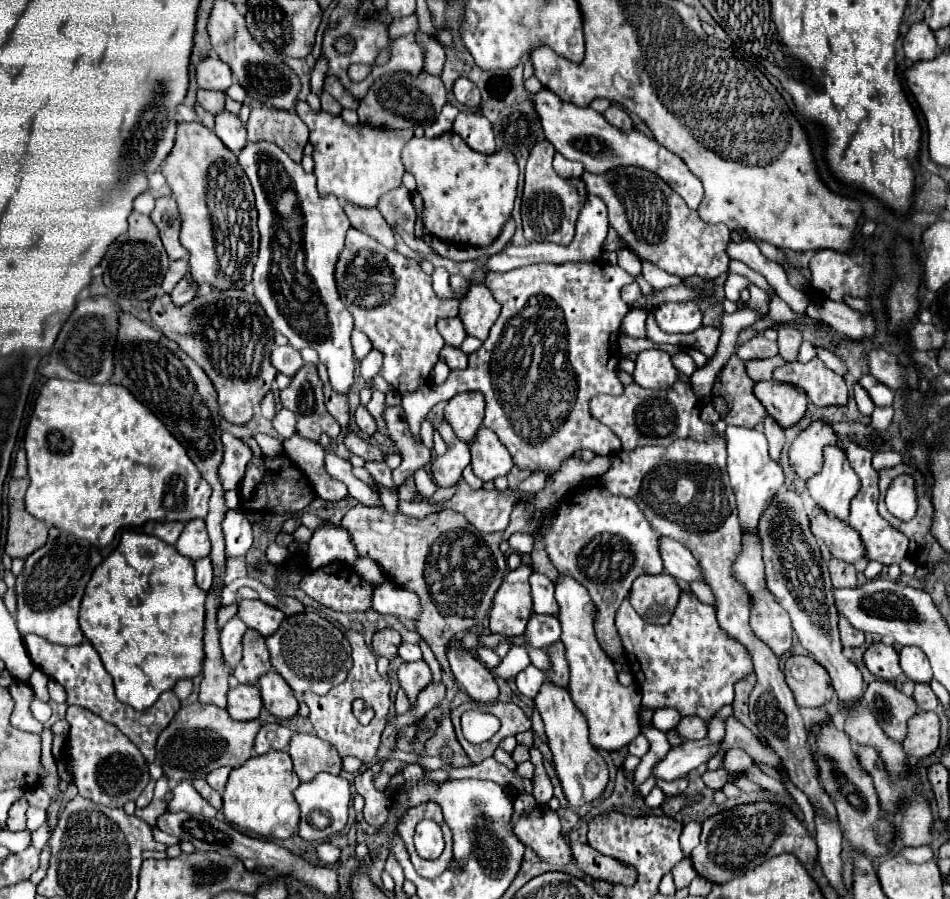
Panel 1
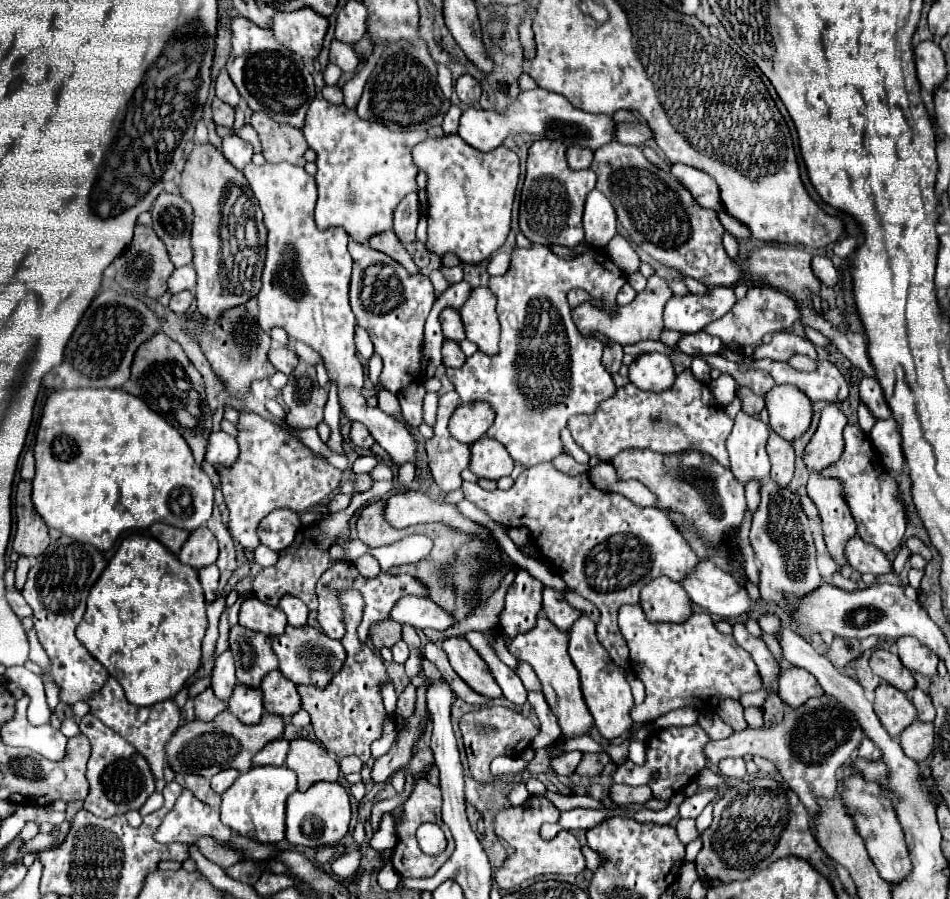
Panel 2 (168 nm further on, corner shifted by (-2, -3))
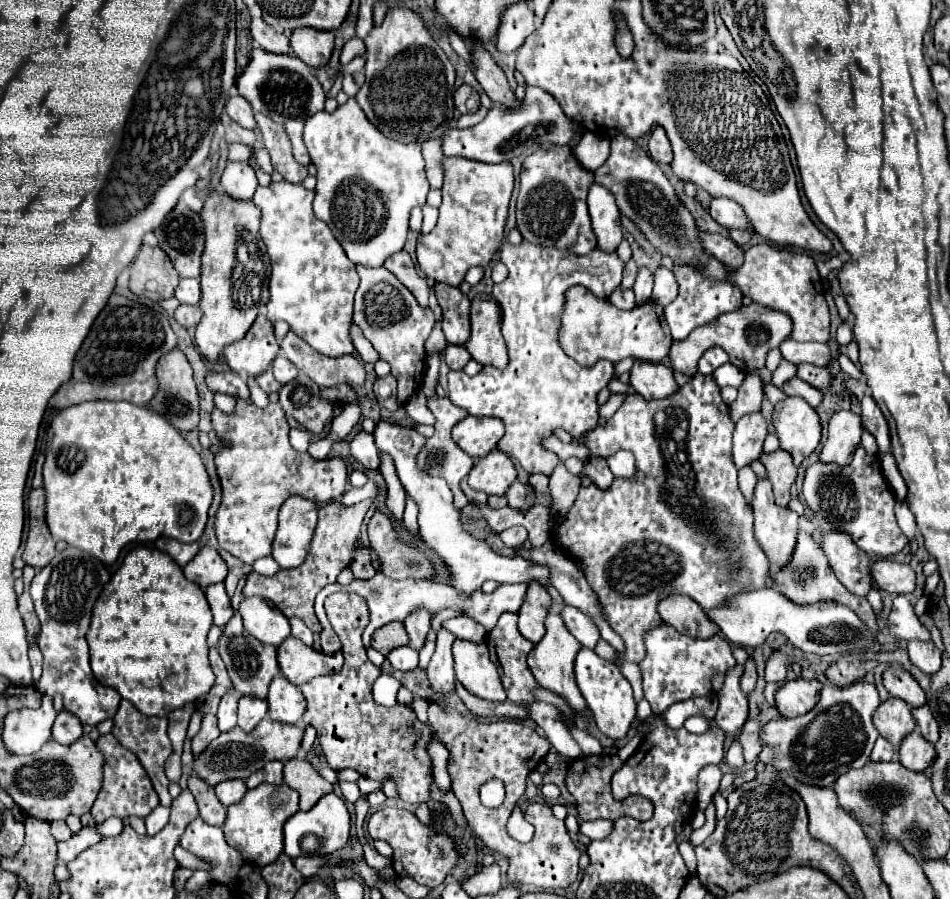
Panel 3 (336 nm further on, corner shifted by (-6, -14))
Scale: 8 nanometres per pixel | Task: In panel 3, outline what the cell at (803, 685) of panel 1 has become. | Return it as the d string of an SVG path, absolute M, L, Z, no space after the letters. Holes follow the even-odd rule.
M805 678L789 680L775 694L777 710L781 712L783 718L795 718L807 714L819 702L821 688L823 684L819 680L805 680Z

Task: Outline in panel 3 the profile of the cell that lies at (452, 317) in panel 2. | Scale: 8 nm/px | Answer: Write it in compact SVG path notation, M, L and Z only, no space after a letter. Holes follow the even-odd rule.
M435 284L437 300L443 308L443 334L449 344L469 340L469 298L455 286Z

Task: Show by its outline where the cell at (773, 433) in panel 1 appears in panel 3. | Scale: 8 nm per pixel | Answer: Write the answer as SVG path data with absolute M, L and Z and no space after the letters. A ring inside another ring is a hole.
M775 450L771 454L761 454L759 458L763 462L763 466L767 468L769 474L769 482L773 484L773 492L775 492L775 502L779 506L787 506L789 504L789 488L795 482L797 476L797 468L793 466L791 456L785 450Z

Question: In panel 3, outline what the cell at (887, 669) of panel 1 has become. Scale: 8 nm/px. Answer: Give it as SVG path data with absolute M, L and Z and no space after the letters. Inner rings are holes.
M891 666L883 672L883 686L887 692L895 698L903 698L909 706L923 706L925 704L925 692L917 684L917 680L903 668Z

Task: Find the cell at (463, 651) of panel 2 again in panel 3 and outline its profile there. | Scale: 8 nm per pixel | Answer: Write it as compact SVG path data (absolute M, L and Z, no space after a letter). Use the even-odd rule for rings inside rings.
M455 640L453 642L453 658L455 658L457 680L471 694L491 700L491 702L507 700L497 666L491 662L489 650L485 644Z

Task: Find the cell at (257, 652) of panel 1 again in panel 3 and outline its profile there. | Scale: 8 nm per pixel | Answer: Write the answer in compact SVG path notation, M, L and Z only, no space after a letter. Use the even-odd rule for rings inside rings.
M235 614L225 630L223 630L223 636L219 638L219 644L217 644L217 650L227 666L227 672L229 672L229 678L233 682L233 686L237 688L239 694L243 696L255 696L255 698L265 698L267 696L267 688L269 688L269 682L273 680L273 676L279 672L279 664L277 664L277 648L275 646L267 646L263 642L259 642L257 638L249 636L247 630L243 628L243 622L241 622L241 616Z

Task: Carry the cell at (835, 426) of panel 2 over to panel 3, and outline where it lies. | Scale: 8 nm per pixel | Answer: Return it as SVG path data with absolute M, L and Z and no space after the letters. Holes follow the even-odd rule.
M837 412L829 422L829 436L819 454L819 462L845 466L851 462L853 452L861 440L861 418L853 412Z

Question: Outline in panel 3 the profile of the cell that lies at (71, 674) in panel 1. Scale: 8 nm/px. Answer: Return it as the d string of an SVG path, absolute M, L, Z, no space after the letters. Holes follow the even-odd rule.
M123 700L117 708L117 714L113 716L113 730L111 734L127 748L131 750L133 754L137 754L139 762L143 764L145 772L149 774L151 782L153 782L153 788L157 790L159 794L159 800L163 806L171 806L171 796L169 796L169 780L163 772L163 764L165 760L173 754L173 748L171 748L171 740L167 736L167 724L169 720L167 718L149 718L149 716L143 716L129 700Z

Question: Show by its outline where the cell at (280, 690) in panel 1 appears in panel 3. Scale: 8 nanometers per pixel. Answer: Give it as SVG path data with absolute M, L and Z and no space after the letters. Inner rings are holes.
M277 674L269 686L269 718L275 722L285 722L285 724L297 724L305 712L305 698L301 690L289 680L283 678L283 674Z

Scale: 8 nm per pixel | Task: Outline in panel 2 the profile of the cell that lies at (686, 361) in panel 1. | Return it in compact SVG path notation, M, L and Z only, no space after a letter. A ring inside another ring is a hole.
M693 359L693 363L691 363L691 371L697 375L697 379L699 381L703 381L703 383L711 383L711 377L709 377L709 371L711 371L711 367L709 367L709 363L705 361L705 359Z

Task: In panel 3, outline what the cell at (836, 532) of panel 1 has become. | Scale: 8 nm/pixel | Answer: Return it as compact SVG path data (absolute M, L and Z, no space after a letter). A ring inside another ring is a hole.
M893 560L871 562L871 580L889 594L911 594L915 588L915 572L909 564L899 564Z

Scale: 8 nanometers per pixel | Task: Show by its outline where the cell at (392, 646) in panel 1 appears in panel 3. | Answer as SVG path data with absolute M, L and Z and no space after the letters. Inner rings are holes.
M391 622L389 626L381 626L381 630L375 630L371 646L379 650L383 656L387 656L391 650L401 648L409 642L405 626L401 622Z

